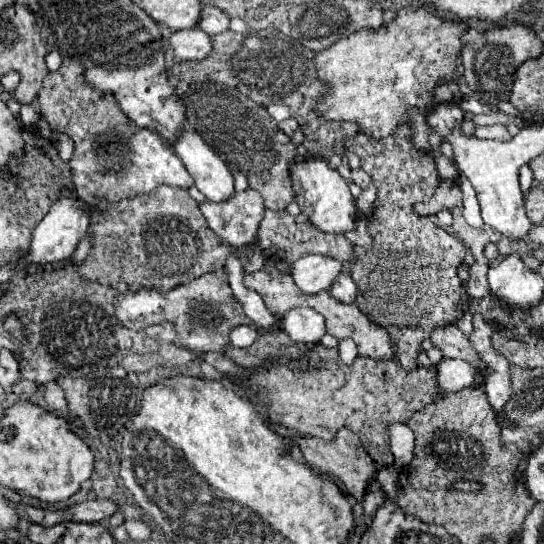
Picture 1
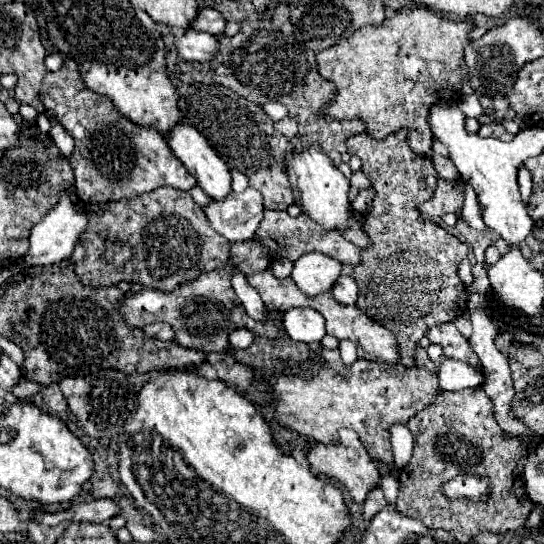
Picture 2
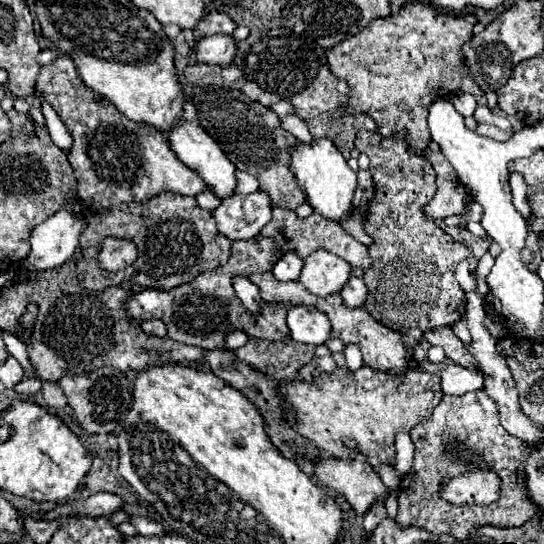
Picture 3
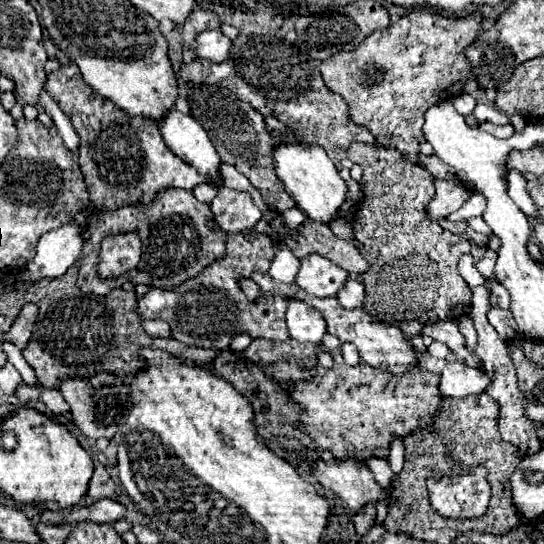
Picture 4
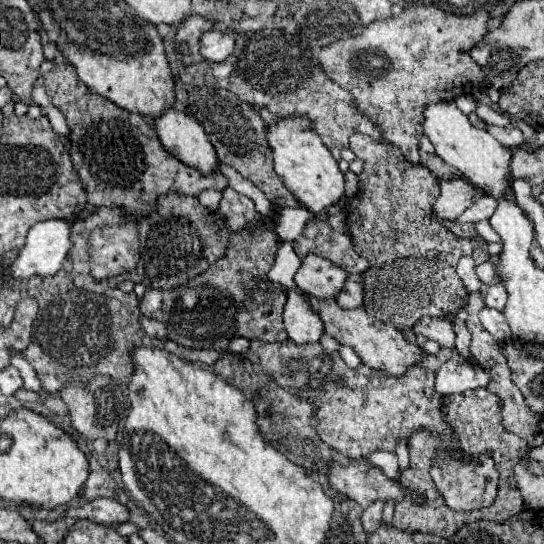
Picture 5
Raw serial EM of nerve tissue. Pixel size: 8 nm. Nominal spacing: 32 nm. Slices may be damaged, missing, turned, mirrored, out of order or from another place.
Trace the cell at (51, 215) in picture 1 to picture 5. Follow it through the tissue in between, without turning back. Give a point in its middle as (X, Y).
(49, 242)

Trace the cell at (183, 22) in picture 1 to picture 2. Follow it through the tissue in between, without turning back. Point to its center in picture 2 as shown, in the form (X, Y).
(166, 3)

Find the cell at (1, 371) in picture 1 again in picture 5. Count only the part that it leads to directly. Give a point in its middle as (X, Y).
(11, 381)

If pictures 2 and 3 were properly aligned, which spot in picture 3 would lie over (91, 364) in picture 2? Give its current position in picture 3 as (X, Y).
(92, 360)

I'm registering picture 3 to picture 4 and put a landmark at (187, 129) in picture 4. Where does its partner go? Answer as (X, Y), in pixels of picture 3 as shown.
(194, 136)

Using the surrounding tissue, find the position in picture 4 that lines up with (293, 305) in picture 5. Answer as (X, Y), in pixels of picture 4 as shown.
(295, 304)

